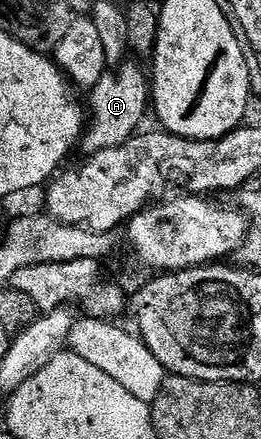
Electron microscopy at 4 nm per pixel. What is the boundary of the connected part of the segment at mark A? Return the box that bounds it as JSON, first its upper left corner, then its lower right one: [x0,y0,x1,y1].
[78,60,150,155]

